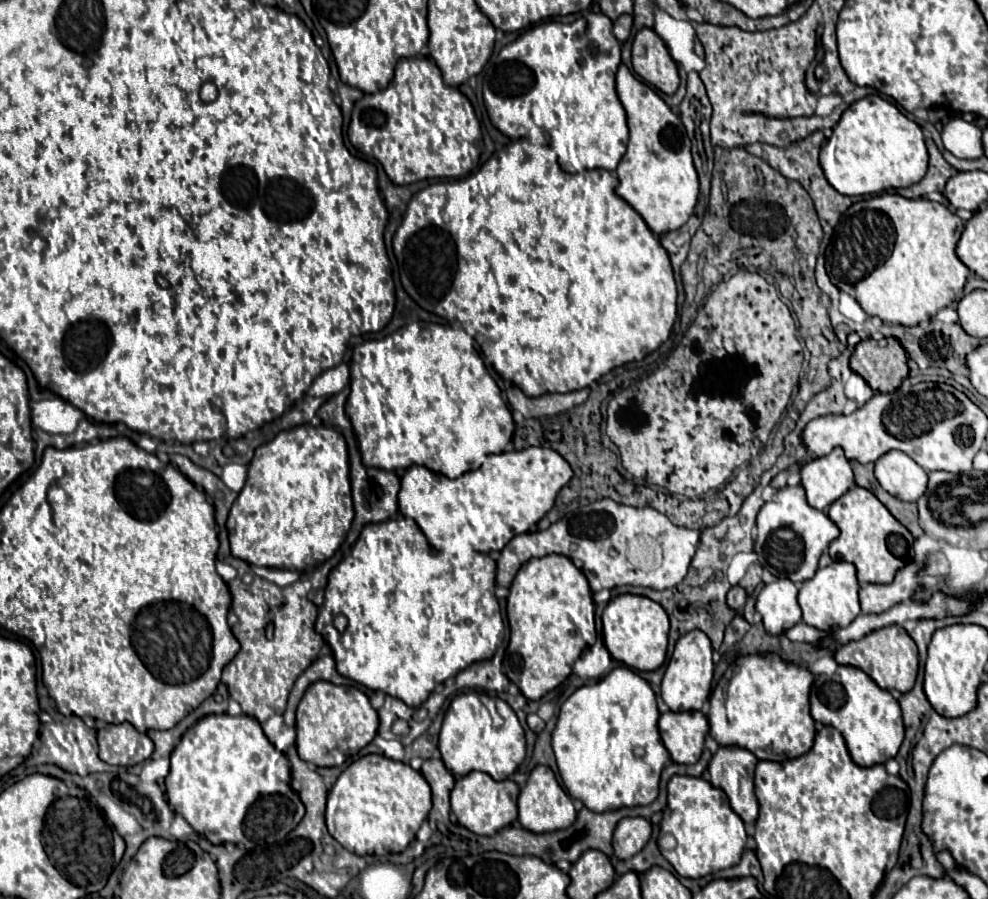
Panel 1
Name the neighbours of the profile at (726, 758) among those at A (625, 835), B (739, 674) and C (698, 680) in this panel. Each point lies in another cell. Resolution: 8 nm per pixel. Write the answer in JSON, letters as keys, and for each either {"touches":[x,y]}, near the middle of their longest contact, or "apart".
{"A":"apart","B":{"touches":[741,747]},"C":"apart"}

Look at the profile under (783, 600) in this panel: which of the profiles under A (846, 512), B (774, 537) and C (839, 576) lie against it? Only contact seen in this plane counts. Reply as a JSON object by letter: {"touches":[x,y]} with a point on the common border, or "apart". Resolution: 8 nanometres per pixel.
{"A":"apart","B":{"touches":[789,579]},"C":{"touches":[798,602]}}

